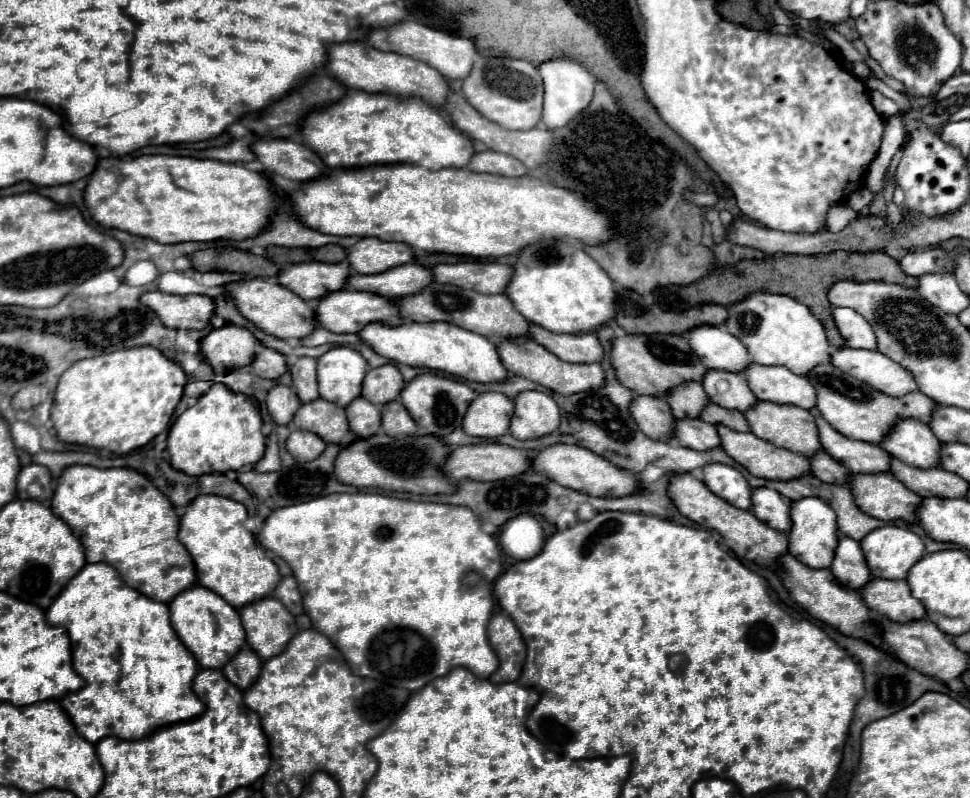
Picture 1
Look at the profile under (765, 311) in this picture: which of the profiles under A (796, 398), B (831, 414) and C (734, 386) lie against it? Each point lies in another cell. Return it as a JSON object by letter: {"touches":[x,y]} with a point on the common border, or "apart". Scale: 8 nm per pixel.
{"A":{"touches":[778,365]},"B":{"touches":[815,366]},"C":"apart"}

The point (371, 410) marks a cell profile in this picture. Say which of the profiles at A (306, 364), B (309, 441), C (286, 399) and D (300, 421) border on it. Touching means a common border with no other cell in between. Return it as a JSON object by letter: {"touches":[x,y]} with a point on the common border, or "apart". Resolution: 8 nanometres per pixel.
{"A":"apart","B":"apart","C":"apart","D":{"touches":[347,420]}}

